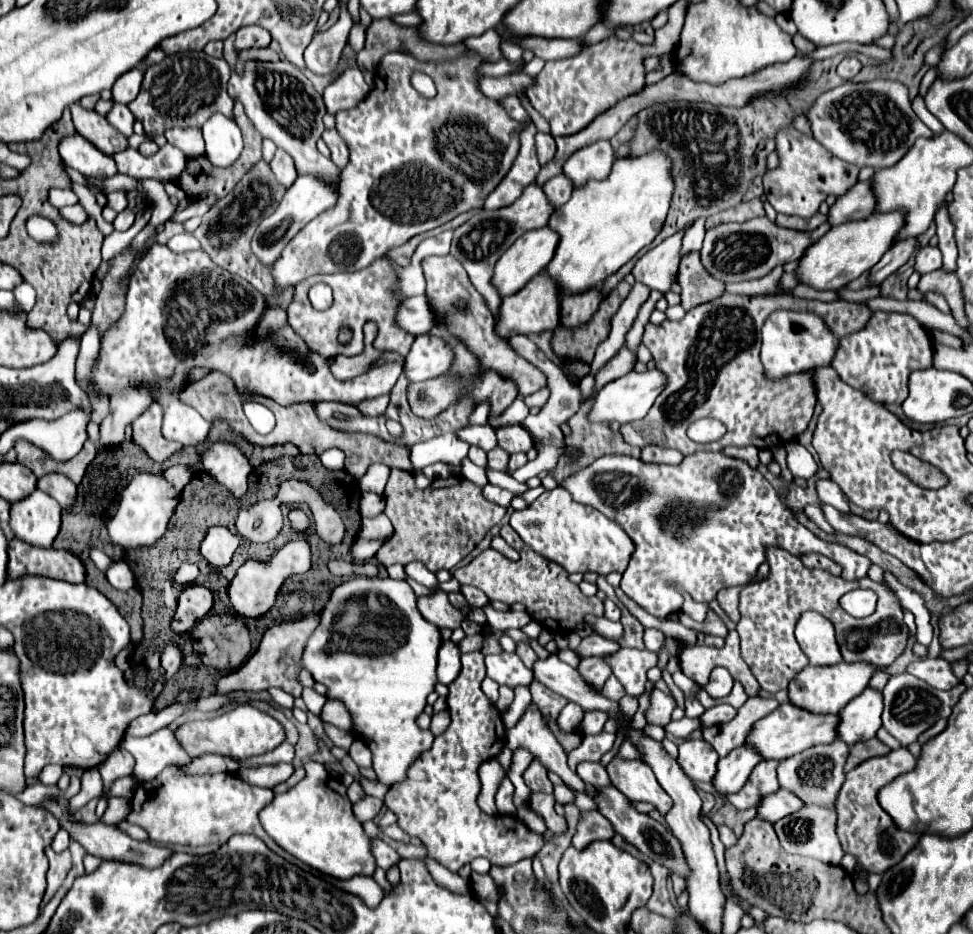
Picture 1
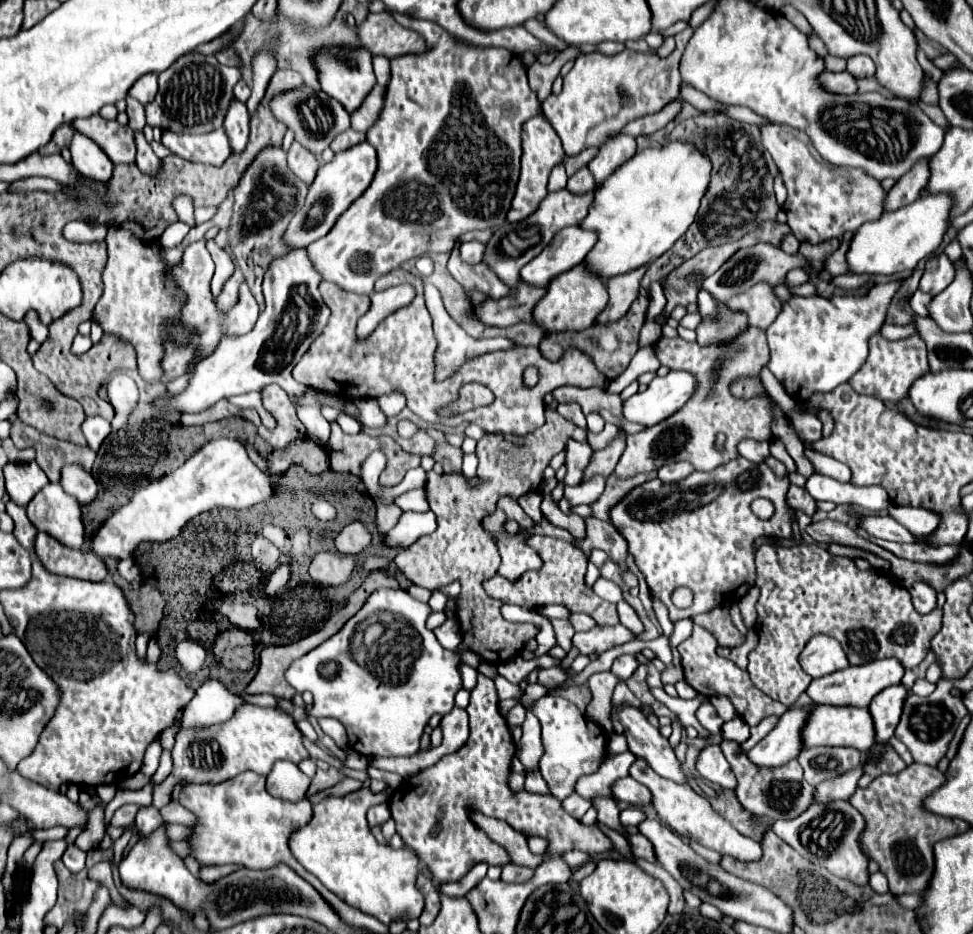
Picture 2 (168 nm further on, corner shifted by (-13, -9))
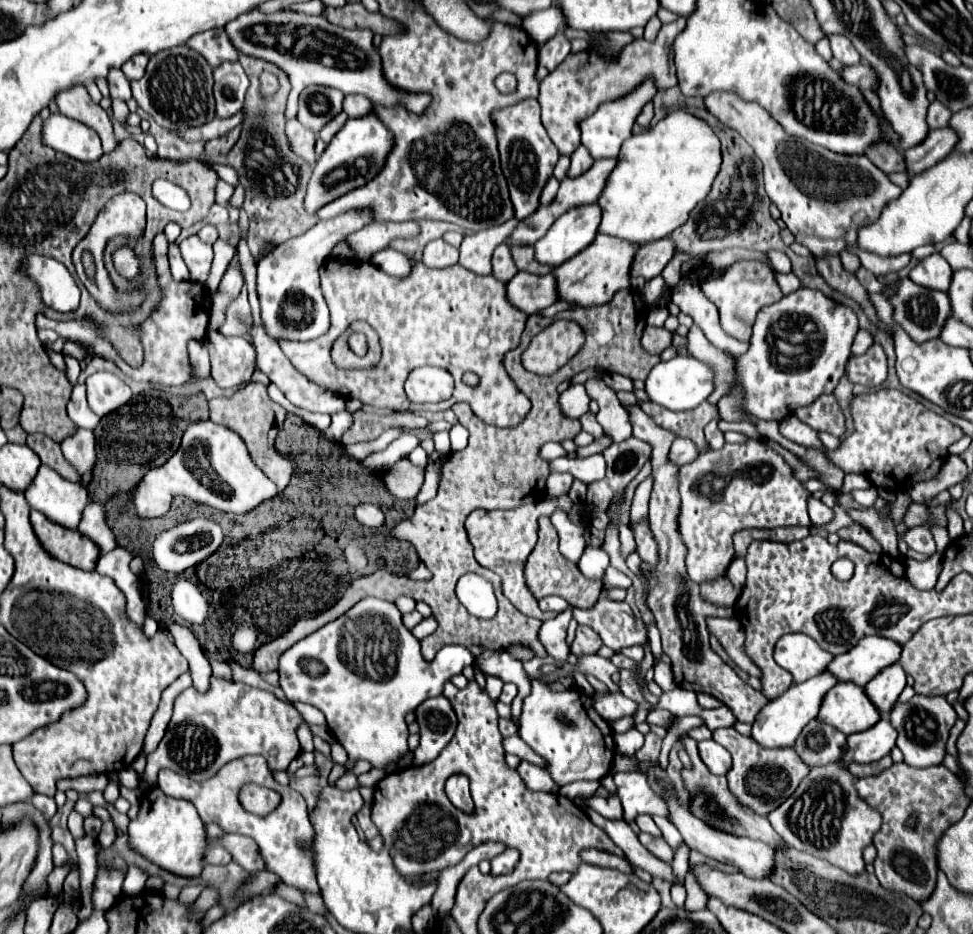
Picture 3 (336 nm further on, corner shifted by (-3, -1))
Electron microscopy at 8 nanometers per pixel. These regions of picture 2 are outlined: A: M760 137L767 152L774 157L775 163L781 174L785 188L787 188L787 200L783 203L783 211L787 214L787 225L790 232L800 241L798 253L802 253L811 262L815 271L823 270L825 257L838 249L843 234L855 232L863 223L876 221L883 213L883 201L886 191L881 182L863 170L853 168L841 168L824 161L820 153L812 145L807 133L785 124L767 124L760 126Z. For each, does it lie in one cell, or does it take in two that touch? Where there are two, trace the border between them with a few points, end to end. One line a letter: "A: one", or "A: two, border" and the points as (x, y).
A: two, border (840, 239), (838, 237), (831, 237), (817, 243), (803, 240), (800, 242)

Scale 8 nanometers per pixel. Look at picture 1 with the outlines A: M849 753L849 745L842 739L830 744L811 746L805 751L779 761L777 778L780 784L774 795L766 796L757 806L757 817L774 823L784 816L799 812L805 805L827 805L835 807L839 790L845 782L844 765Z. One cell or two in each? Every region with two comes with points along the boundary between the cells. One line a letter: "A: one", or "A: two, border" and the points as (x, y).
A: two, border (781, 787), (795, 792), (802, 798), (805, 804)

